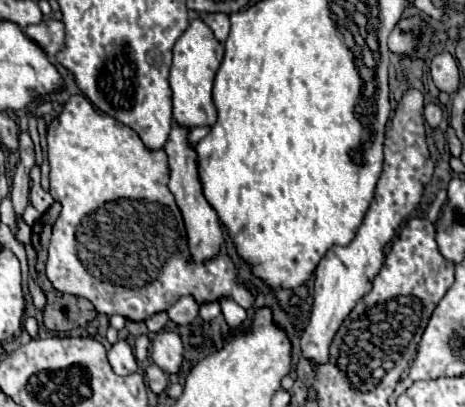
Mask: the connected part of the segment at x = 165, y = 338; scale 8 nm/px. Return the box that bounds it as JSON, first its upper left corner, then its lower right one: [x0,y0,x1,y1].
[153,331,183,375]

